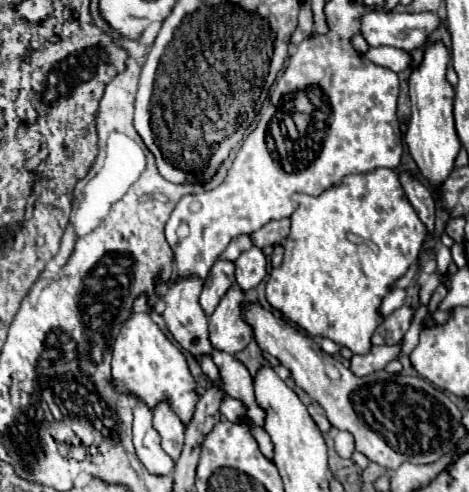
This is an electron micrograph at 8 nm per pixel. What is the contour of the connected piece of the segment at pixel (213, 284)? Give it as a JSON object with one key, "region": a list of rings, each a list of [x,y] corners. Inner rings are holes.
{"region":[[[226,259],[216,261],[214,267],[210,269],[208,279],[204,281],[202,295],[200,295],[200,305],[208,315],[212,313],[212,309],[216,309],[224,293],[234,285],[234,271],[236,271],[234,261],[226,261]]]}

